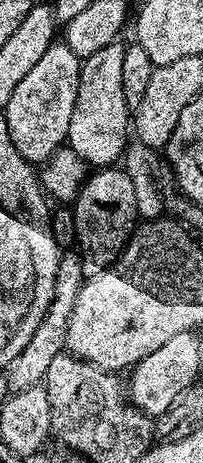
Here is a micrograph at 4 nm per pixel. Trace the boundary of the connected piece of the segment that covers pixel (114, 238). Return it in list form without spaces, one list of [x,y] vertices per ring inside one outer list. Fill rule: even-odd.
[[[123,167],[97,168],[76,194],[71,210],[84,272],[88,275],[102,271],[112,264],[124,250],[138,225],[134,183]]]

